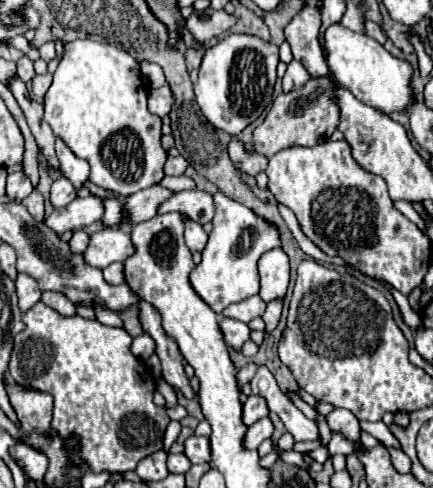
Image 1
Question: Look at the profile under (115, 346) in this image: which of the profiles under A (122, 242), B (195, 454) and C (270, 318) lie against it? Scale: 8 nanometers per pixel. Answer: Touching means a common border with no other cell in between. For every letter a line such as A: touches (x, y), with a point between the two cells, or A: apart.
A: apart
B: apart
C: apart

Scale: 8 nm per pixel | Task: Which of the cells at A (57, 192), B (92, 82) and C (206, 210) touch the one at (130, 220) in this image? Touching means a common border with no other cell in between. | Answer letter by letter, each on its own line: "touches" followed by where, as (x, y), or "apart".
A: apart
B: touches (141, 189)
C: touches (163, 201)

